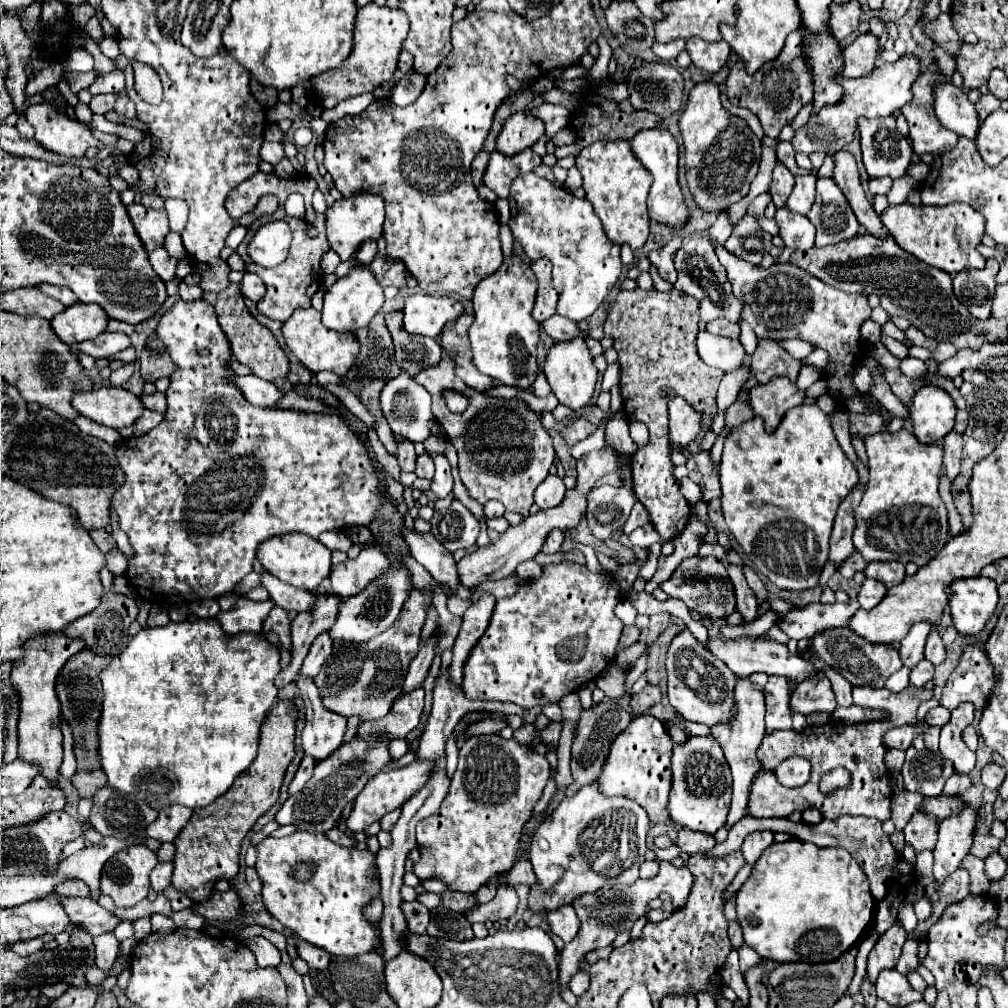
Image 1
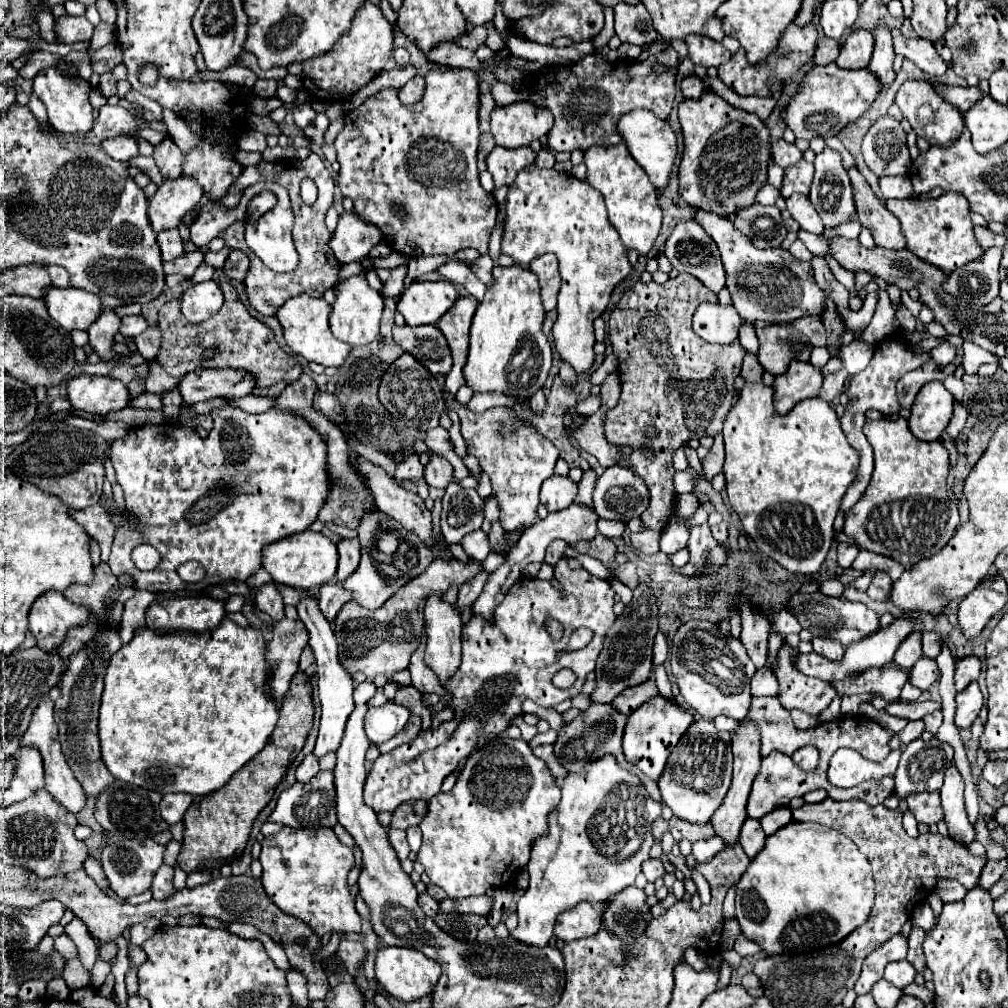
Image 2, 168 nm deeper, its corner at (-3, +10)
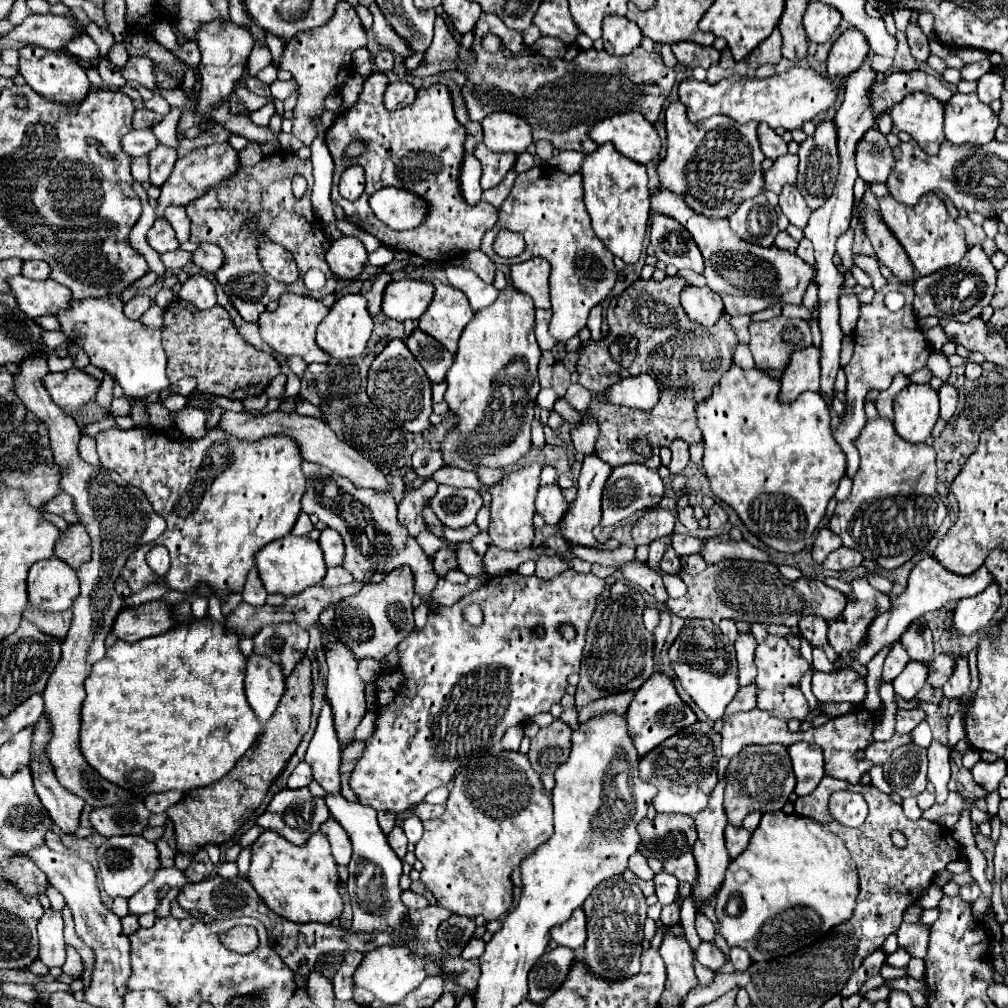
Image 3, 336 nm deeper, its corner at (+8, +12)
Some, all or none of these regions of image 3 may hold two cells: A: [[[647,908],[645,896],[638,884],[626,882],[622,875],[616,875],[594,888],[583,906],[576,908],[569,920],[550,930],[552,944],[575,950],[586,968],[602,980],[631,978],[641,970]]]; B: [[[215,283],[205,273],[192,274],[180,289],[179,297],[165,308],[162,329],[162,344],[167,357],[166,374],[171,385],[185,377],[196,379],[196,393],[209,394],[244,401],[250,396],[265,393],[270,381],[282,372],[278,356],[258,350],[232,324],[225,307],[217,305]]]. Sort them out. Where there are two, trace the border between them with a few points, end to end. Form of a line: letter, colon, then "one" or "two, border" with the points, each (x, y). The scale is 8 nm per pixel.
A: two, border (582, 907), (586, 922), (586, 938), (581, 954)
B: two, border (179, 297), (187, 302), (191, 302), (199, 309), (207, 309), (216, 305)

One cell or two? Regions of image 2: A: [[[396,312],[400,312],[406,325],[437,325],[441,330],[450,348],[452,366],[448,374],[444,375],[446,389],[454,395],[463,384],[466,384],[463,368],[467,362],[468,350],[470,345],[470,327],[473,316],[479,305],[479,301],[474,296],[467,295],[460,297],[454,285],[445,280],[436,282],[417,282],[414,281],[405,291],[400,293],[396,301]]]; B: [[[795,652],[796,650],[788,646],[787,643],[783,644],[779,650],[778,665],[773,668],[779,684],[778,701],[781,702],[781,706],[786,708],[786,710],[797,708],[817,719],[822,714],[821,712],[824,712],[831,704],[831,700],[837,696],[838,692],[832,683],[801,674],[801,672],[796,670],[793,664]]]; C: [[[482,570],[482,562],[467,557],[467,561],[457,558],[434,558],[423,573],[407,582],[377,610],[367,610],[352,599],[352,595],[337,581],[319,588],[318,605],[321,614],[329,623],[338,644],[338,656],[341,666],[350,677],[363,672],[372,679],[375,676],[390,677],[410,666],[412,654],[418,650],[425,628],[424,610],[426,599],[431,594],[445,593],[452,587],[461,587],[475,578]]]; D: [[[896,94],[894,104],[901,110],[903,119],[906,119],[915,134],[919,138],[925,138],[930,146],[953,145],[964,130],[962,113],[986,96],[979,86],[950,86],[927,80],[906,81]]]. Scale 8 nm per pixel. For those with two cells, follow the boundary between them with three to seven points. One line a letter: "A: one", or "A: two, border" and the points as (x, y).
A: two, border (459, 296), (447, 310), (436, 324)
B: one
C: two, border (351, 599), (340, 608), (332, 623)
D: two, border (932, 82), (932, 87), (962, 112)

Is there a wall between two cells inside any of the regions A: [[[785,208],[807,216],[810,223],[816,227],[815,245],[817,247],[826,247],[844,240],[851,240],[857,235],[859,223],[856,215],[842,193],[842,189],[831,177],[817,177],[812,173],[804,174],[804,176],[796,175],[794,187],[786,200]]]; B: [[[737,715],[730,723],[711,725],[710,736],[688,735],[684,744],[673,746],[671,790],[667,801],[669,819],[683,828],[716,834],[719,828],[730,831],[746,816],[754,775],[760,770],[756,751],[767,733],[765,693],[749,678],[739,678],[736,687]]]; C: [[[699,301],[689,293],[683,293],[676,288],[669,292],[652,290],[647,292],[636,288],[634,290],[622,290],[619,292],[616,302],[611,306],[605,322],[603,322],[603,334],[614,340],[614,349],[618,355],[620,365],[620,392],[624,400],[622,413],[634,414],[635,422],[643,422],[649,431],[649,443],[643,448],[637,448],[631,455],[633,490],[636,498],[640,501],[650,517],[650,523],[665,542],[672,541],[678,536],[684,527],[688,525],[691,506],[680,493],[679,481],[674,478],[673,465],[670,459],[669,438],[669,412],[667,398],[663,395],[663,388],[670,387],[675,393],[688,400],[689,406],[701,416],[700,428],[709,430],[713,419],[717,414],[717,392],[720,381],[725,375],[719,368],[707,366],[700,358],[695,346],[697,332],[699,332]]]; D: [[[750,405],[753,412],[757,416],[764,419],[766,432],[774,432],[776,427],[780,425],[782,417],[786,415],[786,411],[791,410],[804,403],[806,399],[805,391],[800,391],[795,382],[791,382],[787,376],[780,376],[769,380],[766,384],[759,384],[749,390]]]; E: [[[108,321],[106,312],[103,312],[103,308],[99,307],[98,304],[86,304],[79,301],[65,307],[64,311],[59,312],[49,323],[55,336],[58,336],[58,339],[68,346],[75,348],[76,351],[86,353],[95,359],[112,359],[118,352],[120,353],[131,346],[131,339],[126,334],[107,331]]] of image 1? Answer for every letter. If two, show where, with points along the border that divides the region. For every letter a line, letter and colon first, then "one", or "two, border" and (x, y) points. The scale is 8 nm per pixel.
A: two, border (817, 177), (814, 181), (813, 202), (807, 215)
B: two, border (712, 735), (720, 745), (730, 770), (730, 805), (723, 823), (724, 826)
C: one
D: one
E: two, border (106, 331), (102, 331), (91, 339), (80, 341), (75, 348)

